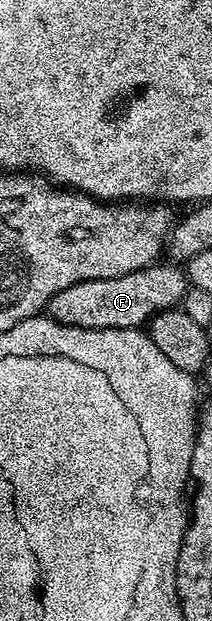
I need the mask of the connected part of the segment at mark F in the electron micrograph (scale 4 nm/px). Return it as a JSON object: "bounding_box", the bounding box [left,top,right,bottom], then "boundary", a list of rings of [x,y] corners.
{"bounding_box":[46,262,189,328],"boundary":[[[157,262],[122,278],[94,278],[66,286],[48,303],[46,312],[67,328],[140,328],[159,312],[175,309],[189,290],[185,269],[172,262]]]}

